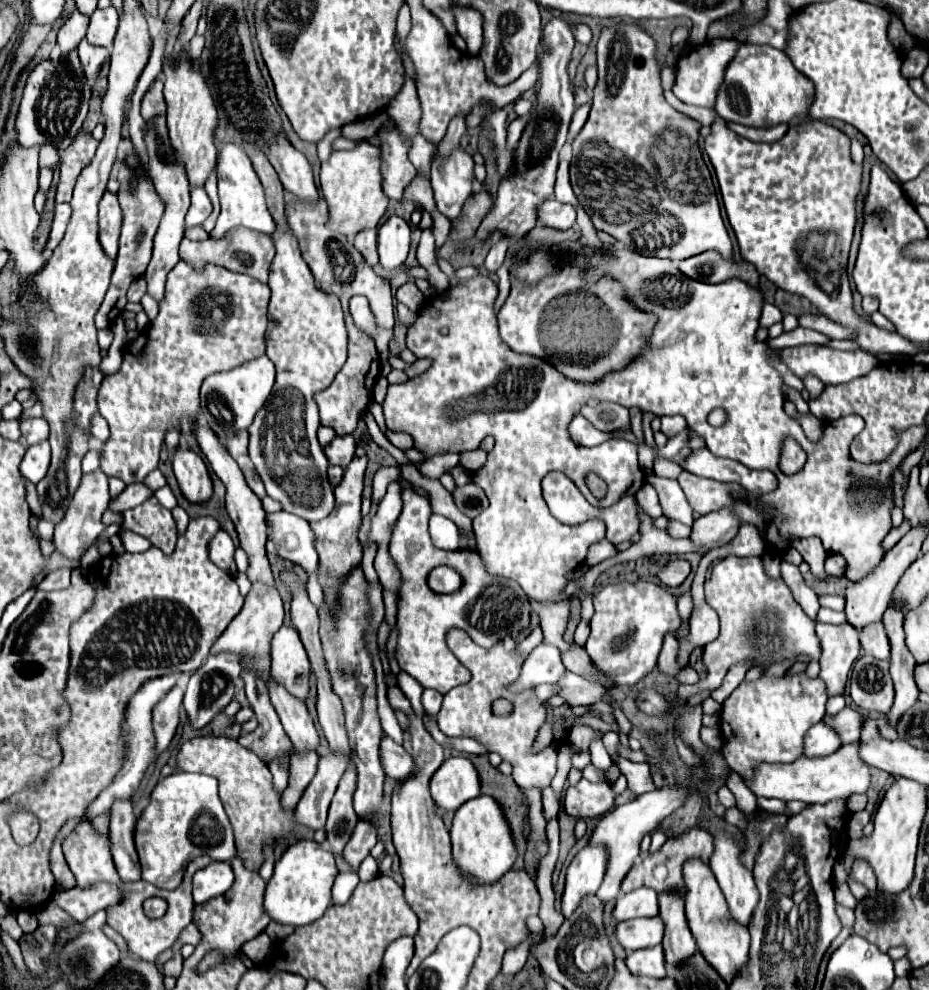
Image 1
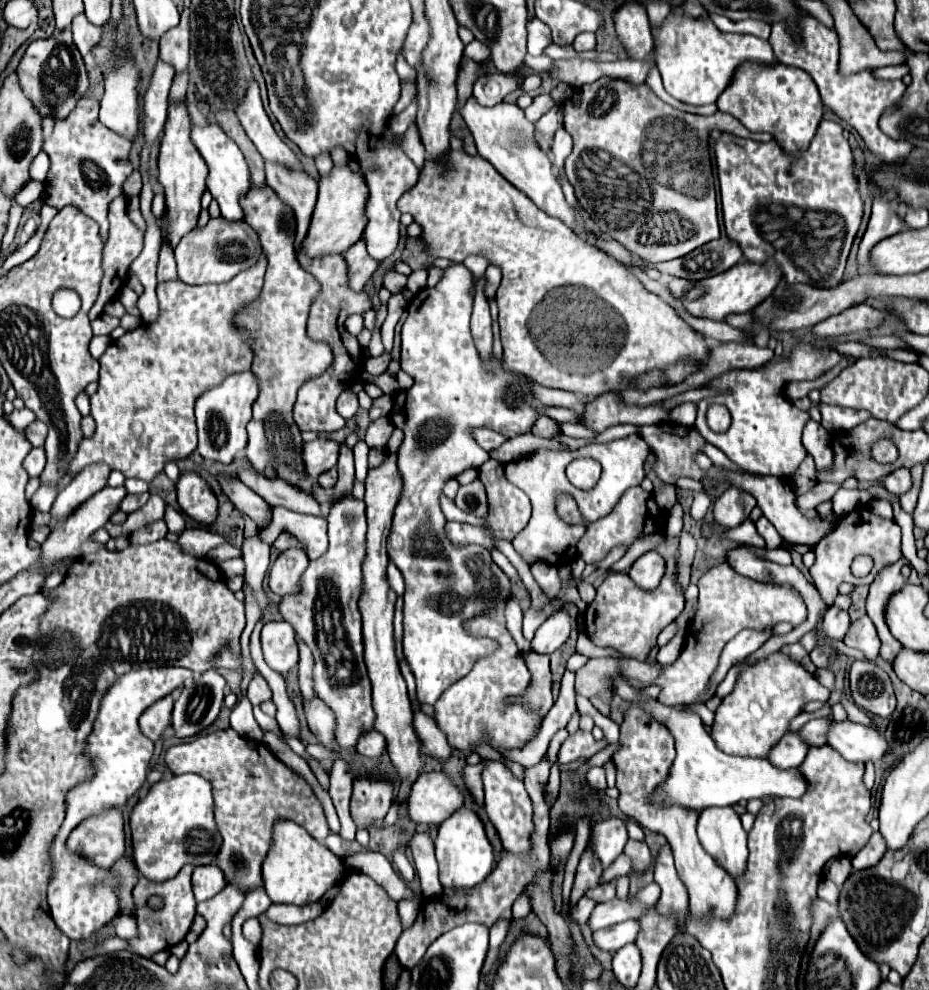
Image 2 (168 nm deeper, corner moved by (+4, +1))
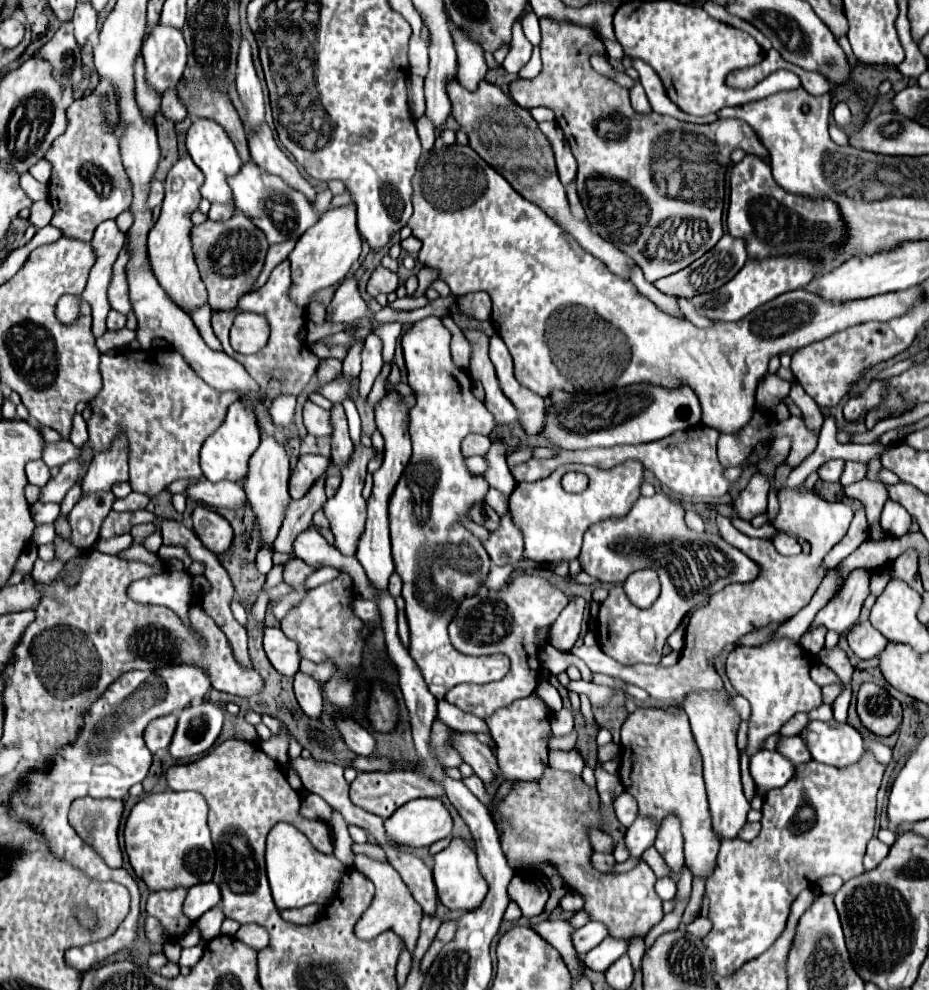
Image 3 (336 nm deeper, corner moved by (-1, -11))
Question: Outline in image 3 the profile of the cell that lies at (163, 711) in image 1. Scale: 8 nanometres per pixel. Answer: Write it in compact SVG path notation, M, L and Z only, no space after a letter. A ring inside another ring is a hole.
M168 715L168 717L158 717L156 721L152 721L152 725L148 725L148 729L144 731L144 741L152 753L156 753L158 749L166 749L170 745L176 721L178 721L176 715Z

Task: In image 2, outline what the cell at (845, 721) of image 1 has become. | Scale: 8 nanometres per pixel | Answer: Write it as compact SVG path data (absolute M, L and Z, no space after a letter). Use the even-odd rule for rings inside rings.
M827 715L821 719L811 719L805 727L801 727L801 735L809 745L825 745L831 723L833 723L833 715Z

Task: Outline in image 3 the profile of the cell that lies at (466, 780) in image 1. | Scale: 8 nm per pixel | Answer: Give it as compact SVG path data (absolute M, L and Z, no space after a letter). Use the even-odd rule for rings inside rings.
M414 799L402 805L398 811L394 811L394 815L384 821L384 829L392 843L406 849L420 849L420 847L430 847L432 843L450 837L452 817L440 799Z

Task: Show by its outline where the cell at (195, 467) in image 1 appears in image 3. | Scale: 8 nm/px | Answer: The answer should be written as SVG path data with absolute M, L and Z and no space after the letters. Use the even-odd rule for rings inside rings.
M196 507L192 513L192 521L196 537L202 541L202 545L208 551L220 555L232 543L232 527L222 515L206 507Z

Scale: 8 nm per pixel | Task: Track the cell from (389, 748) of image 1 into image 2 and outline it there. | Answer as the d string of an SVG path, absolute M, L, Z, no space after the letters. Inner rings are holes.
M377 731L367 733L367 737L363 737L363 741L359 741L359 745L357 745L357 753L365 755L365 757L373 757L373 759L379 759L385 751L387 751L387 741Z

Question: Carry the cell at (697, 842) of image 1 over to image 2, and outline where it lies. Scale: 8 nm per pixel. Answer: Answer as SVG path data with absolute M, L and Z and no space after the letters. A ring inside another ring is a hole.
M609 881L609 883L601 883L595 889L591 889L591 893L587 897L595 897L595 901L601 903L601 901L613 899L613 895L615 895L615 881Z

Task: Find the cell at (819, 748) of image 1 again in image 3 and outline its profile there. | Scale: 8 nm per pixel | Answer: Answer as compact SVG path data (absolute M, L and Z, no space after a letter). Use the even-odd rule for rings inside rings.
M760 749L750 757L750 775L756 789L760 791L770 791L774 787L786 785L792 779L792 769L794 765L786 757L780 757L776 751Z

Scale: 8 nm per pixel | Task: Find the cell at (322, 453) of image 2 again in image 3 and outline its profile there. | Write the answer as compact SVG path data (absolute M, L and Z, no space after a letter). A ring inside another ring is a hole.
M300 455L298 463L296 463L296 469L292 471L290 483L288 483L290 497L292 499L304 497L304 493L308 493L308 489L316 481L316 477L326 473L328 465L330 465L328 457L322 457L322 455Z

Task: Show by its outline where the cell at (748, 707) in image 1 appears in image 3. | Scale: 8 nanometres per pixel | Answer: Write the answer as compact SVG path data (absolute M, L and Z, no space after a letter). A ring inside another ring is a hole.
M774 639L774 641L764 643L760 647L736 647L728 655L726 673L728 673L736 693L746 697L752 707L752 715L748 721L748 749L746 749L748 755L756 753L762 747L764 739L772 733L778 733L780 727L790 717L794 717L798 711L812 711L818 705L822 705L822 693L820 693L820 687L810 679L810 667L812 665L810 665L810 657L808 657L806 649L800 643L790 641L790 639Z

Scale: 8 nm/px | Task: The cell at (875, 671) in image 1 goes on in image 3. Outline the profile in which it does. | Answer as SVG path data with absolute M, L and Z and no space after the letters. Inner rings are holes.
M862 683L858 691L858 717L872 735L888 737L902 721L902 705L884 687Z

